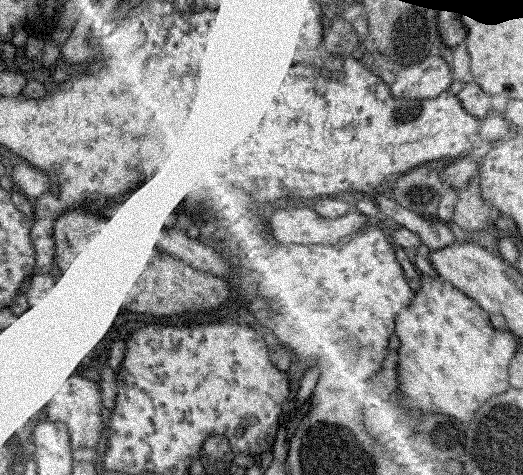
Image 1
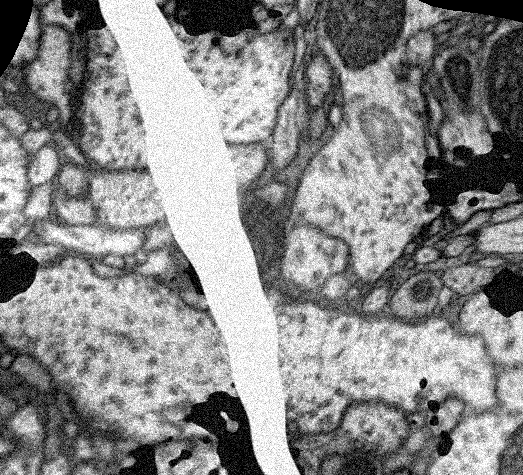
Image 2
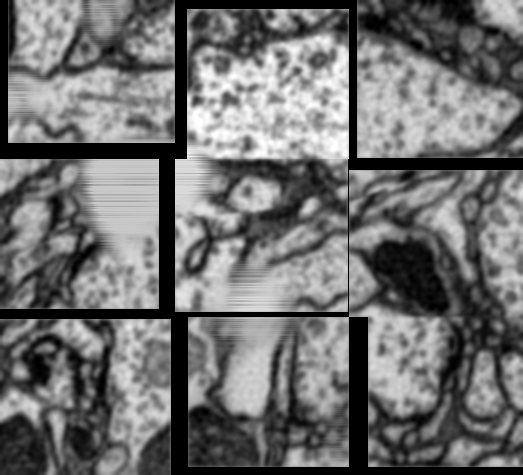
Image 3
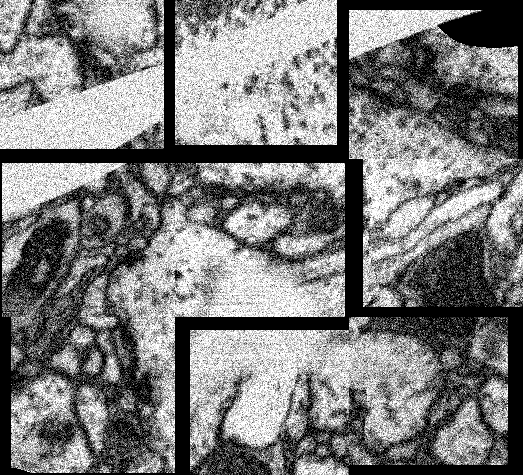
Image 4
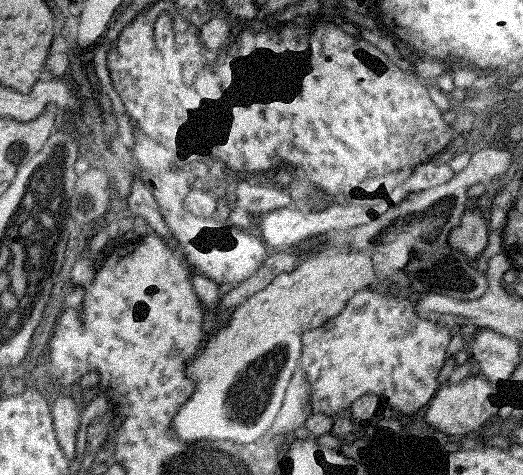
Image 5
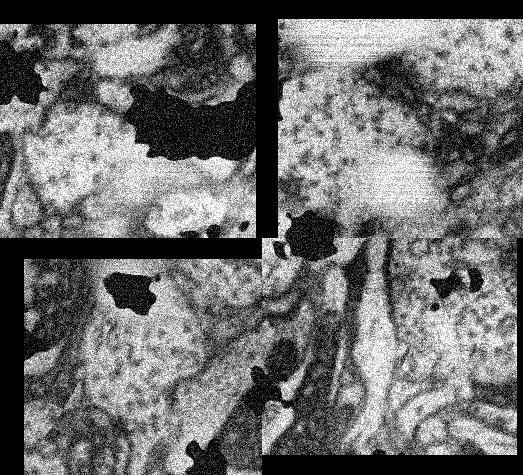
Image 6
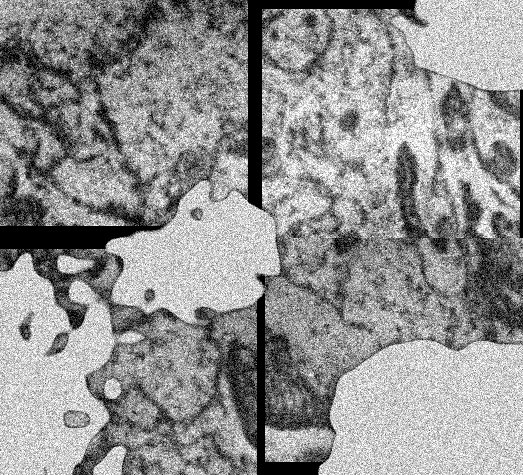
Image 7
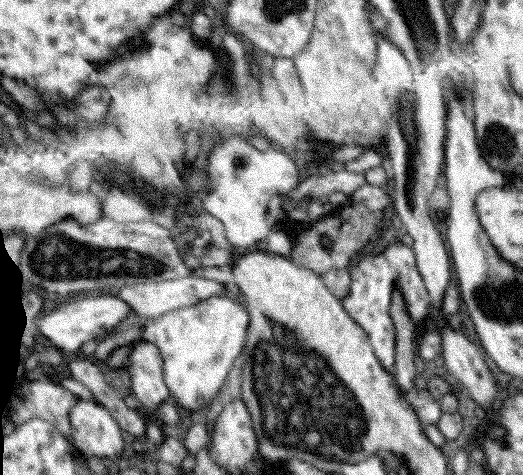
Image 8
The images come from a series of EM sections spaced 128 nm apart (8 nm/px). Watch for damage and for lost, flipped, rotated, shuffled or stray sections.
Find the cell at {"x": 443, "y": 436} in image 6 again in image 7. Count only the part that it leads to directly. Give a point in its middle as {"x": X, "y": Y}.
{"x": 346, "y": 212}

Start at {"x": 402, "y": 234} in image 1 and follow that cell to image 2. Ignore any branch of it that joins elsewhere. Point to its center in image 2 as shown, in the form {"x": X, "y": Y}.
{"x": 425, "y": 254}

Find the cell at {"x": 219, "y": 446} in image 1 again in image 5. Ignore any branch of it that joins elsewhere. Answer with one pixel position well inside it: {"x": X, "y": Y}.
{"x": 366, "y": 409}

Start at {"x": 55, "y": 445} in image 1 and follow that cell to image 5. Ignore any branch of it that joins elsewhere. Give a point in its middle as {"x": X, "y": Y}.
{"x": 498, "y": 357}

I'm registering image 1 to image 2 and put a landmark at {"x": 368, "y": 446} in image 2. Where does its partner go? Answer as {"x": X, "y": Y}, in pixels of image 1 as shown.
{"x": 418, "y": 59}

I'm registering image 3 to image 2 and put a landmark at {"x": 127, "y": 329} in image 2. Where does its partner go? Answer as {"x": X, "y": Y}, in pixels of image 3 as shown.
{"x": 380, "y": 122}

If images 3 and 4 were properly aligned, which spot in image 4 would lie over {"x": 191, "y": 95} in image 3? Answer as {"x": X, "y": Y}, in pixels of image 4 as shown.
{"x": 156, "y": 53}

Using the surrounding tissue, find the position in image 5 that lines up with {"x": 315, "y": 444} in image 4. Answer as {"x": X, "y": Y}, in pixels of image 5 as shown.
{"x": 310, "y": 434}

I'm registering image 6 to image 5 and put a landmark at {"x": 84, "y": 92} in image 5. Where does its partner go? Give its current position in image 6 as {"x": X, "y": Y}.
{"x": 347, "y": 295}

